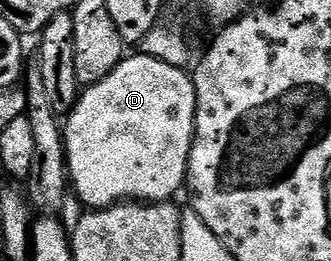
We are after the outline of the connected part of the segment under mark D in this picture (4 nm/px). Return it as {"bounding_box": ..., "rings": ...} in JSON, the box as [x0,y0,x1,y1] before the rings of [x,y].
{"bounding_box":[63,54,197,209],"rings":[[[144,54],[126,55],[124,60],[103,78],[103,82],[90,84],[78,95],[77,104],[67,113],[67,119],[63,124],[65,134],[65,163],[69,166],[69,183],[72,191],[86,209],[109,208],[112,204],[120,204],[125,201],[133,202],[169,202],[174,199],[177,191],[184,189],[187,184],[189,171],[189,155],[193,145],[193,135],[197,125],[197,99],[195,98],[195,86],[192,75],[185,68],[176,68],[167,62],[159,62],[159,58],[151,58]]]}

